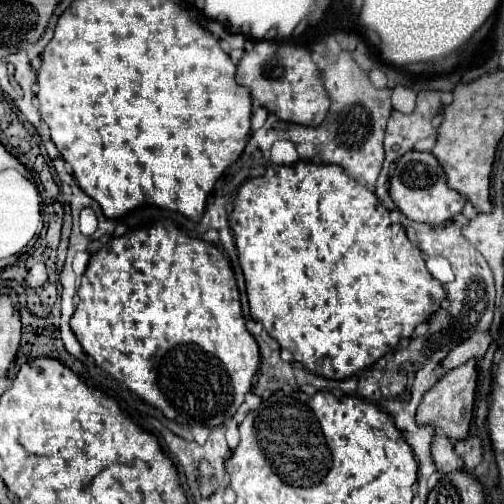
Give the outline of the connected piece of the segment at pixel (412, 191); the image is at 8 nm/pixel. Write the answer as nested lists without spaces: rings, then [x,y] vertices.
[[[409,151],[405,153],[397,165],[395,165],[395,175],[391,177],[389,193],[395,201],[395,205],[405,213],[407,219],[417,221],[417,223],[427,223],[433,227],[445,225],[451,221],[455,215],[459,215],[465,207],[465,197],[457,191],[453,191],[447,185],[445,171],[435,159],[433,153],[419,153],[419,151]]]

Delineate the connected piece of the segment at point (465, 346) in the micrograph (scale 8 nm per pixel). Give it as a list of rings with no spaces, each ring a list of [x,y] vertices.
[[[489,331],[473,333],[469,339],[465,339],[455,349],[449,351],[449,355],[445,357],[445,361],[441,363],[441,371],[449,371],[455,365],[461,365],[461,363],[469,361],[471,357],[483,357],[485,351],[487,351],[487,347],[489,347],[489,343],[491,343]]]

